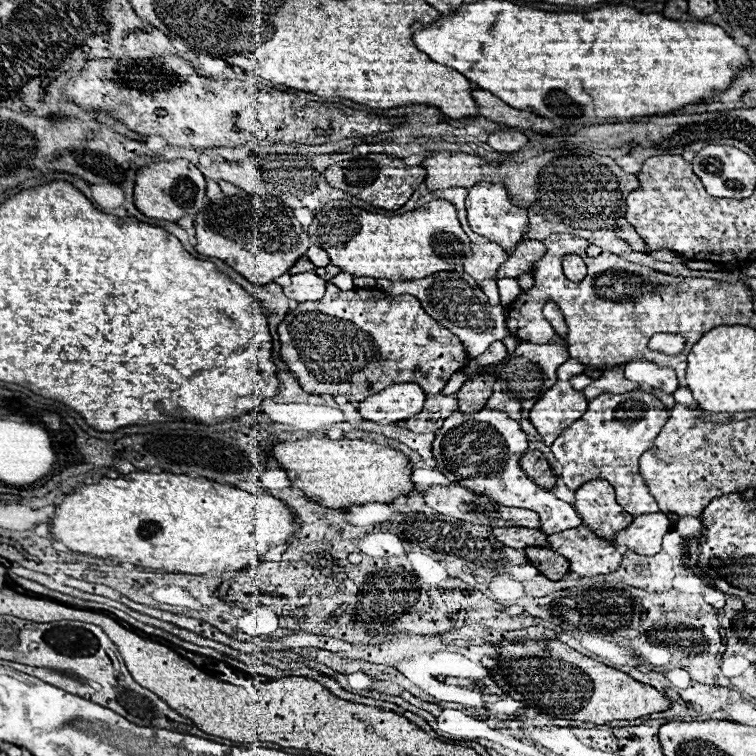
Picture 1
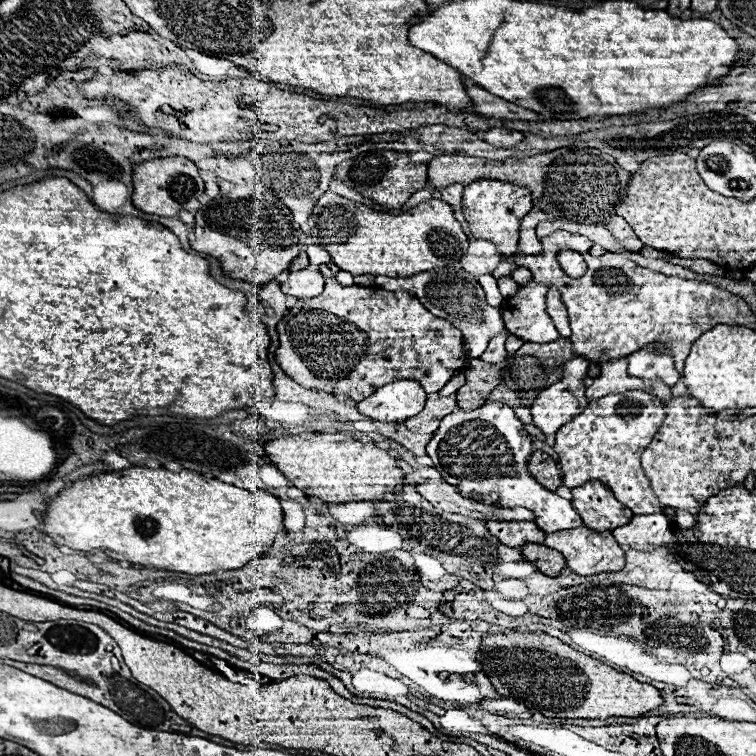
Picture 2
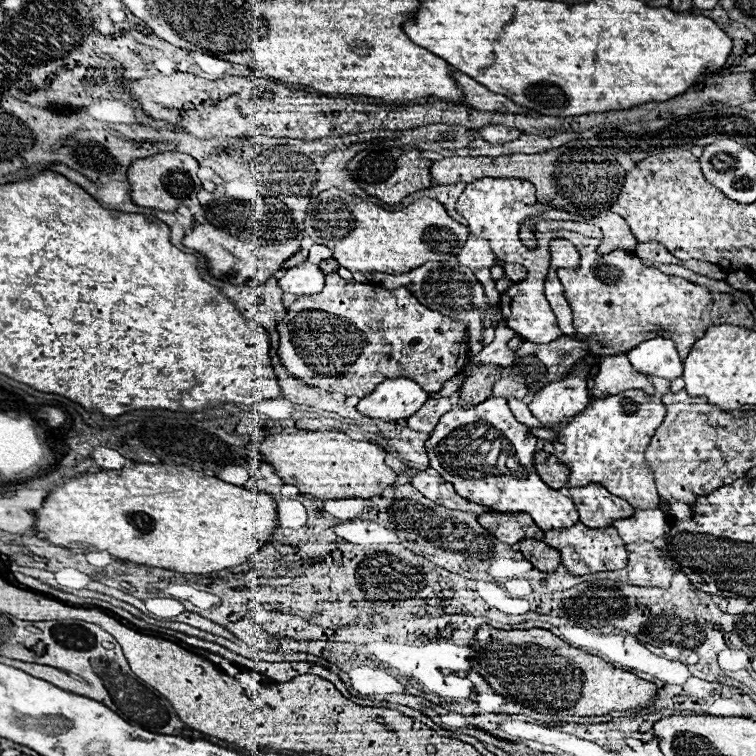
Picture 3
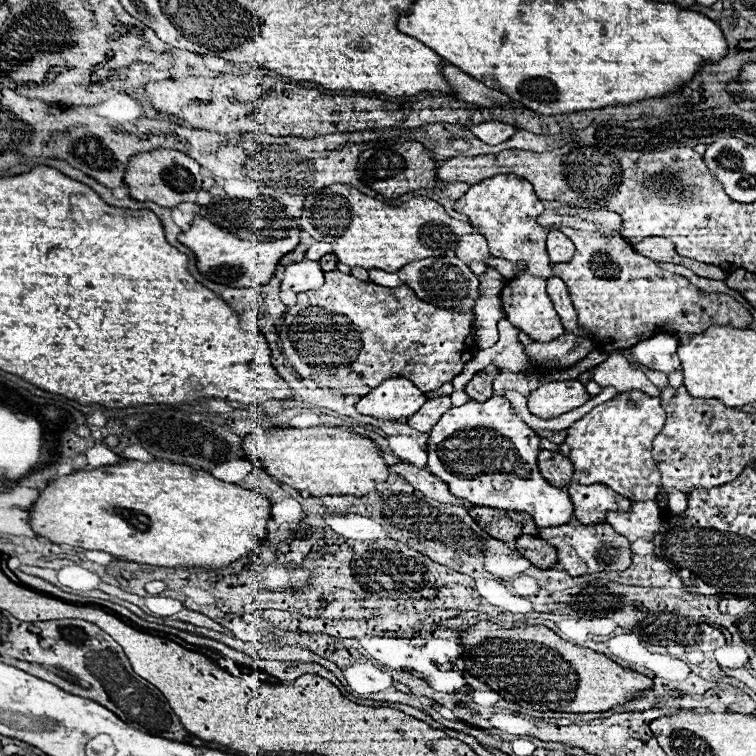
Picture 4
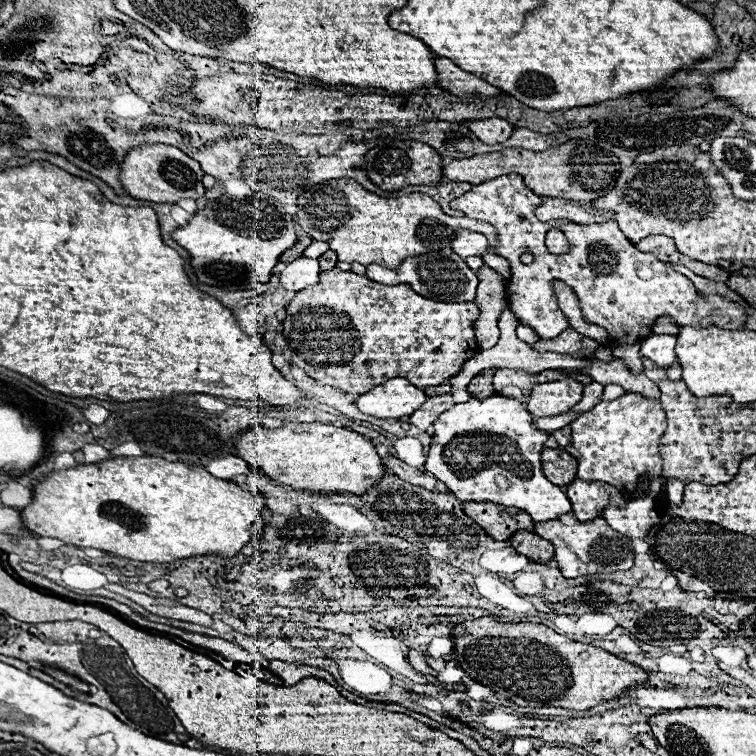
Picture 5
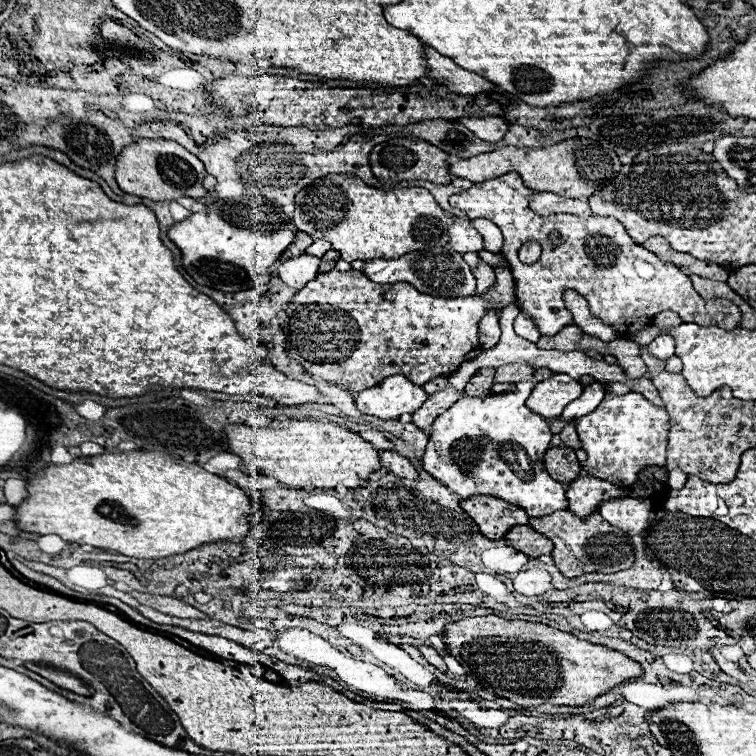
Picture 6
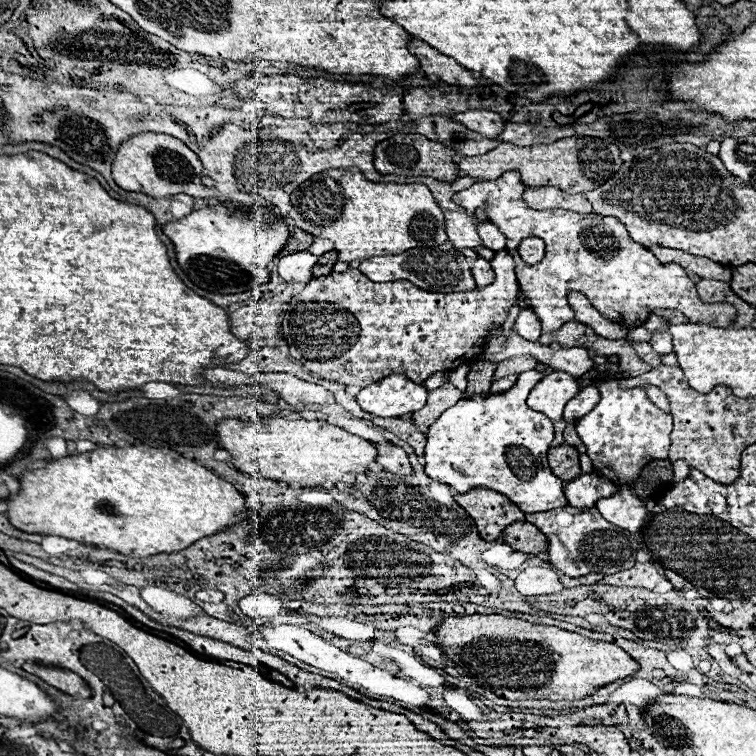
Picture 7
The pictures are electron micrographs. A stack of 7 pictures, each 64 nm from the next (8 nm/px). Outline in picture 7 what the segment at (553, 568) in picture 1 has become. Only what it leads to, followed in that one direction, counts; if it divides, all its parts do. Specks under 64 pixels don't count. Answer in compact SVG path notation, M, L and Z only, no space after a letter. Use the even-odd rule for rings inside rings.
M516 522L510 524L504 530L504 542L510 544L514 550L524 552L524 554L540 554L548 550L548 540L546 536L542 536L542 532L538 532L538 528L526 524L526 522Z

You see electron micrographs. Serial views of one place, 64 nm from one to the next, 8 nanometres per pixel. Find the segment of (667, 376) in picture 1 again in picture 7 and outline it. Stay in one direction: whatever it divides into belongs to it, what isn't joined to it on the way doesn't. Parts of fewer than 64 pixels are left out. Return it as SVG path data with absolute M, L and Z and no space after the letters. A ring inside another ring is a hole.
M666 330L656 332L656 334L652 336L650 344L652 344L654 352L658 352L658 354L670 354L670 352L672 352L672 336L670 336Z

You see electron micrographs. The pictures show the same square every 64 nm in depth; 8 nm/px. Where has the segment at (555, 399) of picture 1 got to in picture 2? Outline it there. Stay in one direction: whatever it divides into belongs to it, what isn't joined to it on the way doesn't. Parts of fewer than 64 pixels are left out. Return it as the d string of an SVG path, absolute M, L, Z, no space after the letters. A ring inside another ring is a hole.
M572 358L562 366L562 380L558 380L556 384L552 384L550 388L542 390L538 394L538 398L532 404L532 420L534 426L540 428L546 434L546 444L552 446L555 444L556 432L568 424L574 416L580 416L584 412L584 408L588 406L588 400L584 396L584 386L582 386L582 378L586 378L586 370L588 370L588 360L582 358Z

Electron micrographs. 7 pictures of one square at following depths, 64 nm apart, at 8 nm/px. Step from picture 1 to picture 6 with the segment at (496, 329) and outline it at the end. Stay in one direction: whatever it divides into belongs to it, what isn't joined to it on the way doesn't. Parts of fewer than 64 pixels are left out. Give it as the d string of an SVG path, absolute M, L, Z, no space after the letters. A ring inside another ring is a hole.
M432 248L426 252L410 252L398 260L370 260L364 264L364 274L378 284L394 284L394 282L410 282L418 292L440 296L440 298L458 298L458 296L474 296L476 278L470 266L458 256L458 252L450 248Z

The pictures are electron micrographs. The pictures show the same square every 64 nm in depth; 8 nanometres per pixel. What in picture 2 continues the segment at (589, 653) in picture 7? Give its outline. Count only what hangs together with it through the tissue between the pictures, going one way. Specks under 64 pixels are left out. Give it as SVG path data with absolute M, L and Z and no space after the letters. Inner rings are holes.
M542 632L486 636L484 652L488 660L482 662L482 670L492 680L498 694L514 698L548 718L638 718L664 704L654 686L638 682L630 674L618 672L596 658L576 652L560 638Z

